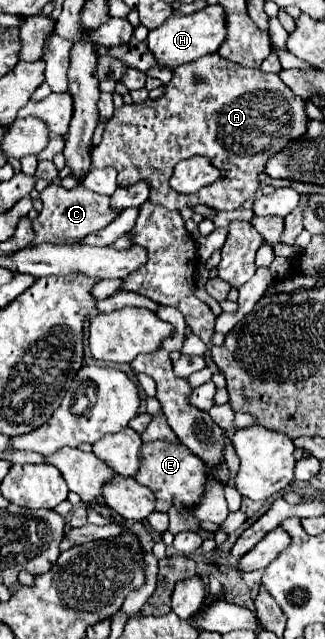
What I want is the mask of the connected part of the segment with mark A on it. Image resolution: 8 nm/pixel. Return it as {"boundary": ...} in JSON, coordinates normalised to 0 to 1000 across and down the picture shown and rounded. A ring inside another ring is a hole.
{"boundary":[[[668,81],[631,91],[606,91],[606,97],[575,97],[569,103],[545,103],[532,110],[526,128],[508,135],[508,144],[489,156],[446,156],[434,163],[397,163],[354,172],[348,185],[323,194],[323,207],[311,225],[280,238],[286,260],[348,260],[360,263],[360,291],[403,291],[415,285],[446,282],[458,288],[458,316],[483,322],[508,322],[514,329],[557,329],[569,322],[631,319],[662,329],[729,329],[754,313],[785,310],[797,297],[791,272],[815,266],[815,254],[871,235],[895,219],[914,219],[938,210],[945,178],[932,169],[932,156],[908,150],[852,116],[815,116],[791,106],[748,106],[698,97]],[[588,244],[631,244],[674,266],[698,269],[698,279],[662,282],[643,291],[625,291],[600,304],[551,304],[520,291],[520,279],[532,272],[532,260]]]}

